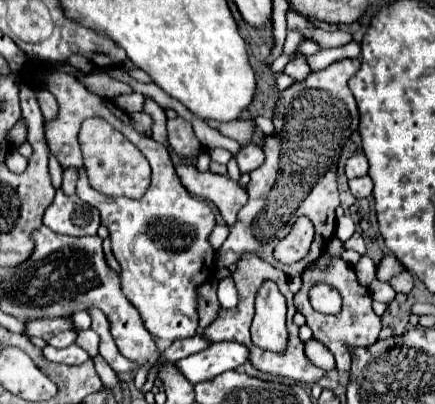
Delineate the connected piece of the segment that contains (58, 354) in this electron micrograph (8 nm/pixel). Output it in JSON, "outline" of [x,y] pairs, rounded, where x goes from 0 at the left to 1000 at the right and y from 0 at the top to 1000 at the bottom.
{"outline":[[[175,849],[161,854],[161,859],[147,859],[147,864],[129,864],[129,859],[120,859],[120,854],[106,854],[97,869],[101,869],[101,879],[106,879],[115,894],[124,894],[124,899],[184,903],[184,899],[193,899],[193,894],[207,889],[207,879],[202,879],[189,859],[179,859]]]}

